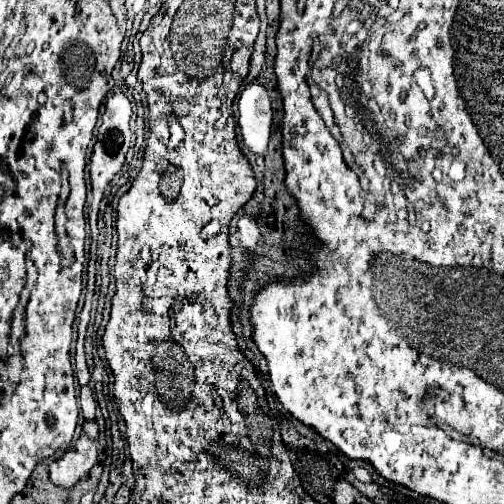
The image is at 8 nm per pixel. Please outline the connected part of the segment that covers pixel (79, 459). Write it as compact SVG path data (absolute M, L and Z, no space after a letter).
M65 453L61 459L51 463L49 475L51 481L59 487L73 487L89 469L97 463L97 455L69 455Z

